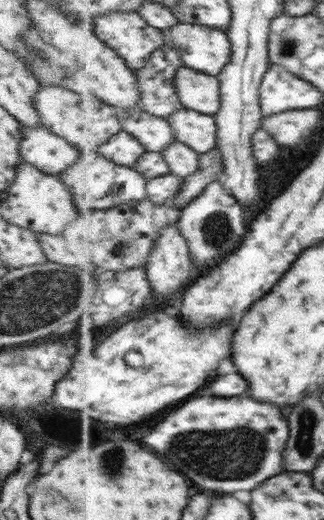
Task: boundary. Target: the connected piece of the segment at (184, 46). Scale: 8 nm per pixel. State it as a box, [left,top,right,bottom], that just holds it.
[162,22,232,76]

